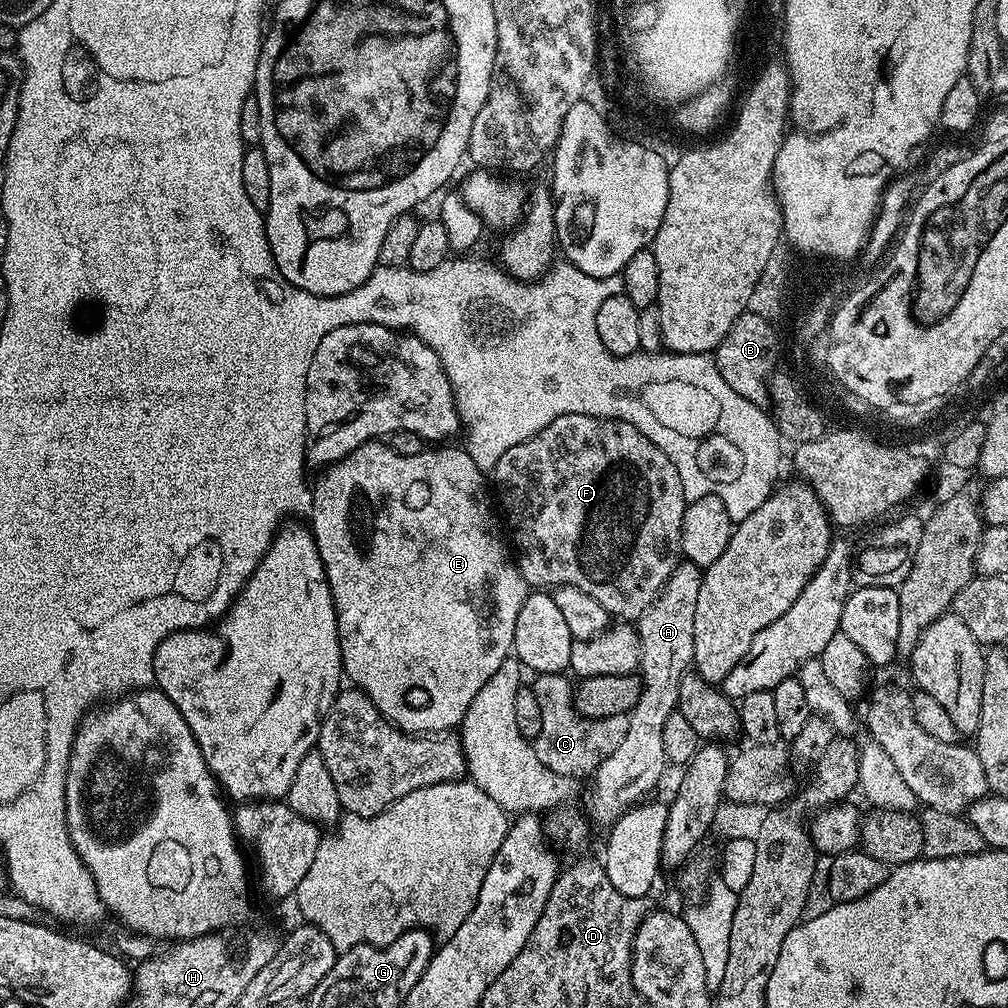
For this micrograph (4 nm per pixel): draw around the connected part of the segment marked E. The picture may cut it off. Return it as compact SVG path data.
M375 439L375 440L367 440L367 442L366 442L366 443L364 443L364 444L363 444L363 445L362 445L362 446L358 446L358 447L357 447L357 448L356 448L356 449L355 449L355 450L354 450L354 451L352 451L352 452L351 452L351 453L350 453L350 454L346 454L346 455L345 455L345 456L344 456L344 457L343 457L343 458L341 458L341 459L340 459L340 460L338 460L338 461L336 461L336 463L335 463L335 464L330 464L330 465L327 465L327 467L325 467L325 468L324 468L324 469L323 469L323 471L321 471L321 472L324 472L324 473L322 473L322 474L321 474L321 476L320 476L320 481L318 481L318 482L317 482L317 484L316 484L316 488L315 488L315 484L314 484L314 487L313 487L313 488L312 488L312 489L311 489L311 494L312 494L312 506L311 506L311 509L310 509L310 517L311 517L311 516L312 516L312 521L310 521L310 527L311 527L311 530L312 530L312 537L314 537L314 539L316 539L316 545L317 545L317 546L318 546L318 554L319 554L319 555L320 555L320 557L321 557L321 558L322 558L322 562L323 562L323 563L324 563L324 569L325 569L325 570L326 570L326 578L327 578L327 579L328 579L328 585L329 585L329 586L330 586L330 594L331 594L331 595L332 595L332 601L333 601L333 602L334 602L334 606L335 606L335 607L336 607L336 625L337 625L337 626L338 626L338 642L339 642L339 643L340 643L340 663L341 663L341 665L342 665L342 672L343 672L343 675L344 675L344 676L345 676L345 677L347 677L347 679L348 679L348 676L349 676L349 678L350 678L350 679L352 679L352 680L349 680L349 681L351 681L351 683L352 683L352 684L353 684L353 685L355 685L355 687L357 687L357 688L359 688L359 689L360 689L360 691L362 691L362 692L364 692L364 693L366 693L366 694L367 694L367 696L369 696L369 698L371 698L371 700L372 700L372 701L373 701L373 702L374 702L374 706L375 706L375 707L376 707L376 708L377 708L377 709L378 709L378 711L379 711L379 712L380 712L380 713L382 713L382 715L383 715L383 716L384 716L384 717L386 717L386 718L387 718L387 720L389 720L389 721L390 721L390 723L391 723L391 724L393 724L393 726L395 726L395 728L399 728L399 729L400 729L400 731L401 731L401 732L406 732L406 733L409 733L409 734L448 734L448 733L451 733L451 732L452 732L452 731L453 731L453 730L456 730L456 729L459 729L459 726L460 726L460 723L462 723L462 721L464 721L464 715L465 715L465 714L466 714L466 710L467 710L467 709L468 709L468 707L469 707L469 706L470 706L470 702L474 702L474 694L478 694L478 690L482 690L482 686L486 686L486 678L490 678L490 674L494 674L494 670L498 670L498 666L502 666L502 662L503 662L503 661L504 661L504 659L505 659L505 658L507 658L507 656L508 656L508 655L510 655L510 653L511 653L511 652L512 652L512 651L513 651L513 646L512 646L512 643L513 643L513 642L514 642L514 626L515 626L515 625L516 625L516 623L517 623L517 622L518 622L518 610L522 610L522 602L523 602L523 601L524 601L524 599L526 599L526 597L528 597L528 594L529 594L529 591L530 591L530 589L529 589L529 586L528 586L528 584L527 584L527 582L526 582L526 581L525 581L525 580L524 580L524 579L523 579L523 578L522 578L522 574L521 574L521 573L520 573L520 569L519 569L519 567L518 567L518 564L517 564L517 561L516 561L516 560L515 560L515 559L514 559L514 556L513 556L513 553L512 553L512 552L511 552L511 551L510 551L510 548L509 548L509 552L510 552L510 553L508 553L508 548L507 548L507 546L506 546L506 545L504 545L504 540L503 540L503 538L502 538L502 537L500 537L500 528L499 528L499 526L498 526L498 525L496 525L496 520L495 520L495 518L494 518L494 517L492 517L492 504L491 504L491 502L490 502L490 501L488 501L488 492L489 492L489 496L490 496L490 488L489 488L489 485L488 485L488 484L487 484L487 483L486 483L486 476L485 476L485 473L483 473L483 472L481 472L481 471L480 471L480 467L479 467L479 466L477 466L477 465L476 465L476 458L475 458L475 455L473 455L473 453L472 453L472 452L471 452L471 451L468 451L468 452L463 452L463 450L462 450L462 449L460 449L460 448L448 448L448 447L452 447L452 446L440 446L440 447L437 447L437 448L440 448L440 449L438 449L438 450L437 450L437 452L431 452L431 450L425 450L425 451L422 451L422 452L415 452L415 453L414 453L414 454L410 454L410 455L409 455L409 456L407 456L407 455L406 455L406 454L402 454L402 453L401 453L401 452L396 452L396 451L394 451L394 449L392 449L392 445L391 445L391 443L388 443L388 442L381 442L381 441L380 441L380 440L379 440L379 439Z

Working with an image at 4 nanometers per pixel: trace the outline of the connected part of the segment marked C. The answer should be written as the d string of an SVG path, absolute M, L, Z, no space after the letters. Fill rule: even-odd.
M541 672L535 677L536 684L531 685L532 692L538 698L538 706L542 706L542 730L536 736L534 747L538 758L542 758L542 762L546 766L550 766L550 770L554 770L554 774L573 778L591 777L597 766L607 756L614 754L614 750L618 750L618 742L622 742L628 729L628 717L610 716L601 720L587 720L586 717L579 716L572 705L573 681L568 681L566 677L567 675L558 672Z

